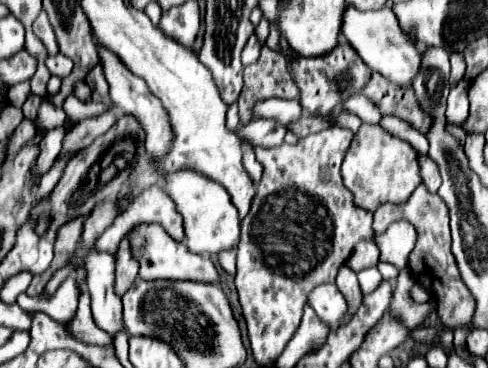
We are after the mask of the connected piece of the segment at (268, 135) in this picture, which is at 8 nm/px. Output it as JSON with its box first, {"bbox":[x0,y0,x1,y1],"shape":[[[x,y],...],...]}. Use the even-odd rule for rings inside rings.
{"bbox":[238,118,286,148],"shape":[[[258,118],[246,126],[238,128],[238,134],[246,138],[248,144],[252,146],[266,146],[266,148],[276,148],[282,144],[286,128],[278,126],[276,120],[272,118]]]}

